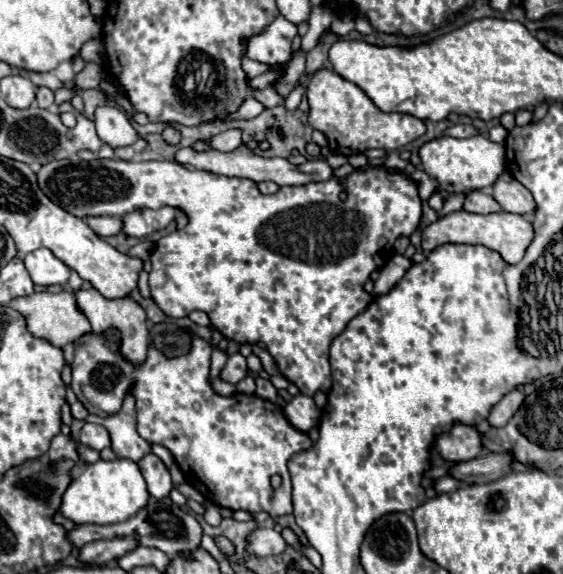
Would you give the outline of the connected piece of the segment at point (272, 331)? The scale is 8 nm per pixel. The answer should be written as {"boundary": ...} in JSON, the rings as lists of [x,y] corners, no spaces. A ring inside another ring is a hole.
{"boundary":[[[78,157],[72,159],[64,159],[64,161],[52,161],[48,165],[44,165],[38,173],[38,185],[44,191],[44,195],[54,201],[56,205],[60,205],[64,211],[76,215],[76,217],[90,217],[90,215],[114,215],[114,217],[124,217],[126,213],[138,211],[138,209],[160,209],[160,207],[176,207],[180,211],[186,213],[188,217],[188,225],[180,231],[174,231],[166,237],[162,237],[150,253],[150,261],[152,261],[152,271],[150,271],[150,293],[154,303],[168,315],[174,319],[180,317],[188,317],[194,309],[208,313],[212,325],[226,337],[232,339],[236,343],[256,343],[262,341],[270,355],[274,357],[280,373],[292,381],[300,393],[314,397],[314,393],[322,391],[328,393],[332,387],[332,379],[330,379],[330,363],[328,363],[328,349],[330,343],[336,335],[340,335],[344,331],[344,327],[348,325],[350,319],[354,319],[358,313],[362,313],[366,307],[372,302],[372,295],[364,290],[364,285],[370,275],[376,271],[376,253],[380,257],[380,261],[388,261],[392,251],[394,251],[394,243],[398,237],[410,237],[422,219],[422,201],[418,197],[418,187],[416,183],[402,171],[398,169],[390,169],[384,165],[374,165],[370,169],[354,169],[348,177],[344,177],[344,187],[340,187],[340,179],[332,179],[332,183],[308,183],[308,187],[280,187],[274,195],[262,195],[256,187],[256,183],[252,179],[238,179],[238,177],[224,177],[224,175],[214,175],[208,171],[198,171],[194,167],[184,167],[178,161],[140,161],[140,163],[132,163],[132,161],[122,161],[118,157],[114,159],[96,159],[96,161],[78,161]],[[346,191],[346,199],[340,199],[340,193]]]}

